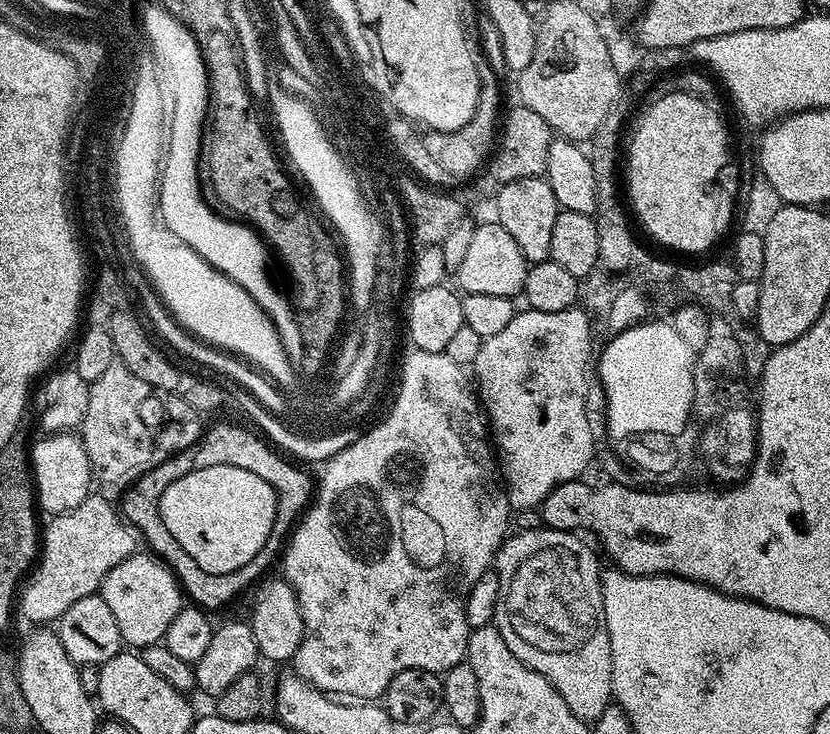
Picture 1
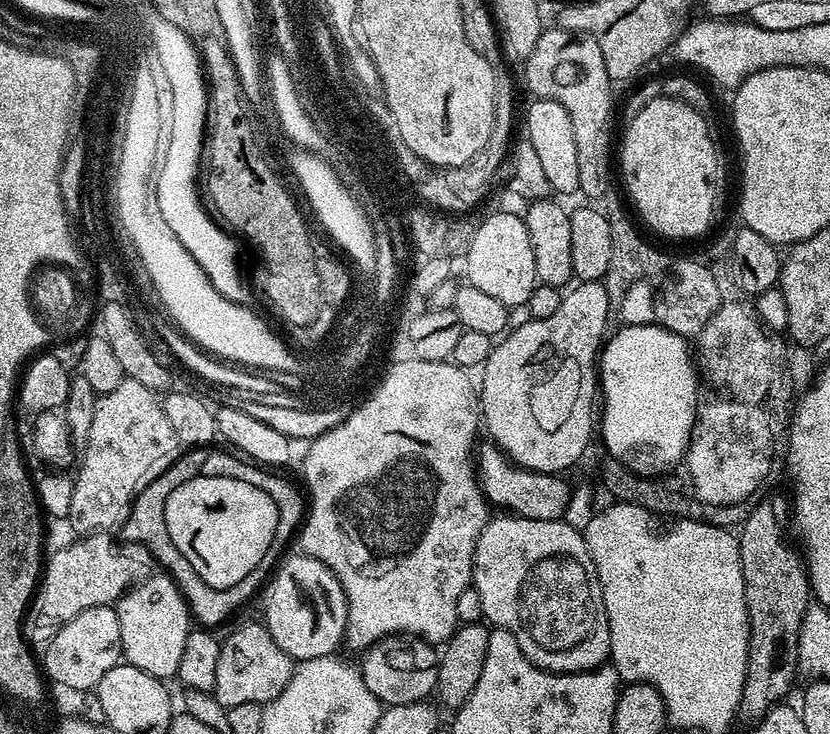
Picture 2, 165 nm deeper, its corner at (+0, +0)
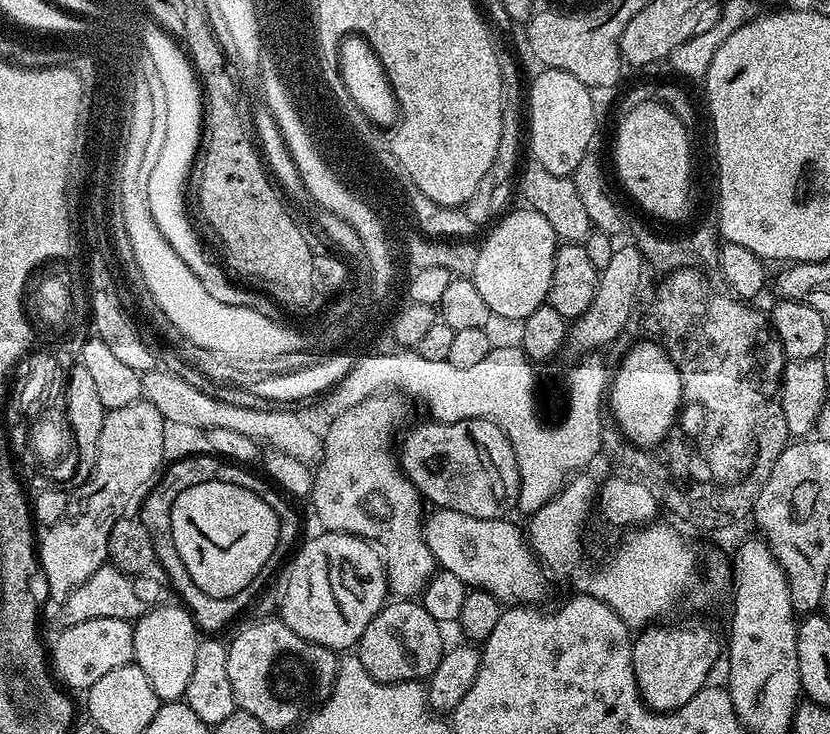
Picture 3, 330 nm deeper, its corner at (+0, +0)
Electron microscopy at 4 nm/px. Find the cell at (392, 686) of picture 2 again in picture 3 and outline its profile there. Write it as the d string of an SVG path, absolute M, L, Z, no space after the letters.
M410 598L392 600L385 603L366 626L357 644L356 655L367 673L377 681L396 683L426 680L436 672L446 651L442 632L444 632L443 627L427 614L423 603Z

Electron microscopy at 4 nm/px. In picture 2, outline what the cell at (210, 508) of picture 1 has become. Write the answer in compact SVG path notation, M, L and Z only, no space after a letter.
M196 476L190 482L182 482L178 486L178 490L174 490L170 494L170 498L166 498L164 517L166 518L166 530L170 534L170 538L174 538L174 546L178 546L178 550L182 550L182 558L187 558L190 566L194 566L194 570L198 570L198 578L202 578L202 582L215 588L225 588L234 586L234 582L242 582L250 574L250 570L261 567L265 563L264 555L273 551L272 539L278 526L278 506L274 506L274 498L270 498L270 494L266 494L266 490L262 490L258 486L250 486L250 482L238 482L238 478L222 478L221 476Z

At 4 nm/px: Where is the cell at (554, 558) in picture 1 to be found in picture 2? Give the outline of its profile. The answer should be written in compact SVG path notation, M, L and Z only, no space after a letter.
M515 514L496 515L482 530L472 559L471 587L482 598L483 619L514 634L522 654L547 672L591 672L601 667L610 656L610 626L583 531L564 518L531 520Z

